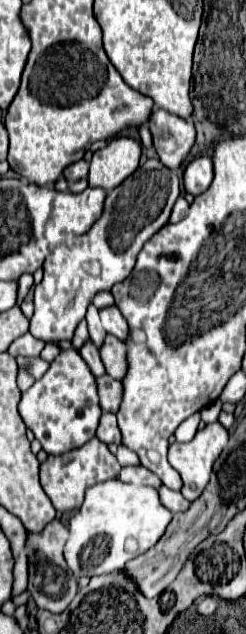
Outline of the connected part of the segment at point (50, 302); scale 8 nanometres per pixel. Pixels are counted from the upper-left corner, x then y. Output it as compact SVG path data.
M147 159L133 175L129 175L117 189L107 193L105 213L93 225L93 229L81 237L67 237L59 243L53 253L43 263L43 281L35 287L35 315L31 317L31 335L43 341L63 341L71 339L77 323L85 317L87 307L99 291L111 291L111 287L119 281L125 281L135 267L135 259L143 245L169 223L171 209L181 195L181 179L175 171L161 165L159 159Z

